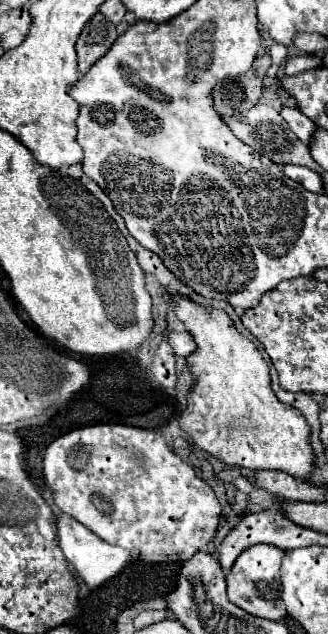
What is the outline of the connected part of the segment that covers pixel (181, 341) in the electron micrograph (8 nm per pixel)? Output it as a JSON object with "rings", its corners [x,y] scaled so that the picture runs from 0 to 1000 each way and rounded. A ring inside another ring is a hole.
{"rings":[[[518,522],[518,525],[512,525],[512,541],[518,541],[518,547],[530,550],[530,557],[549,560],[549,563],[573,563],[579,557],[598,554],[598,541],[591,541],[585,528],[567,525],[567,522],[555,522],[555,525]]]}

